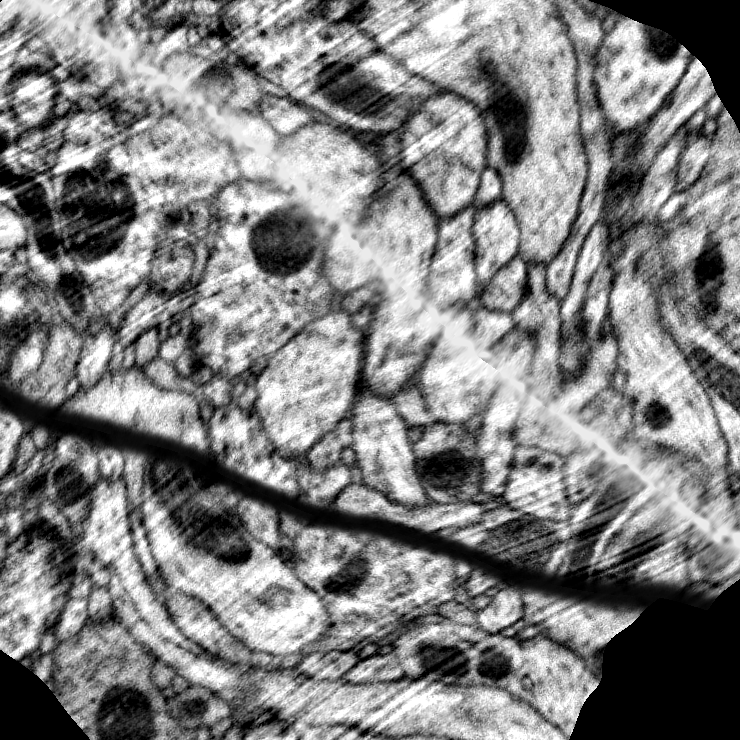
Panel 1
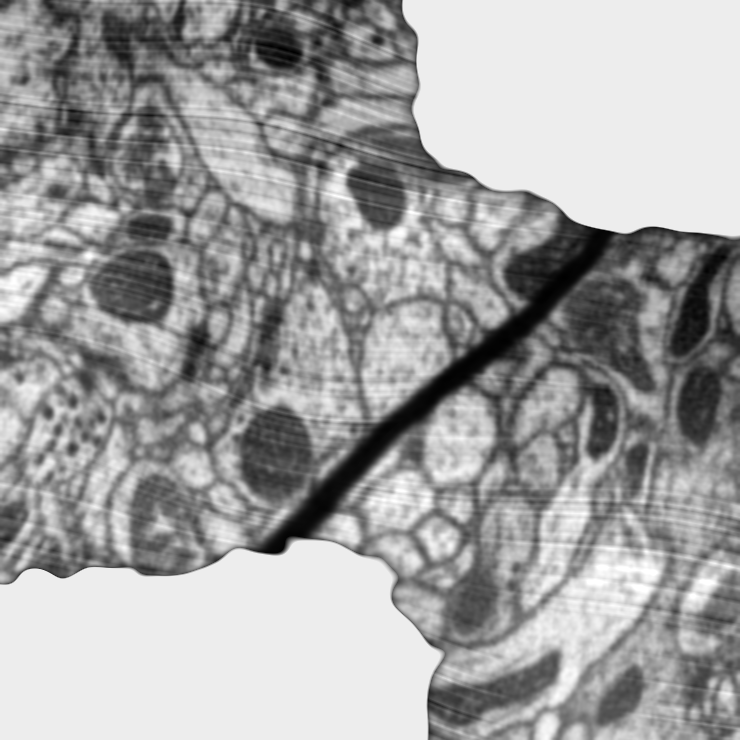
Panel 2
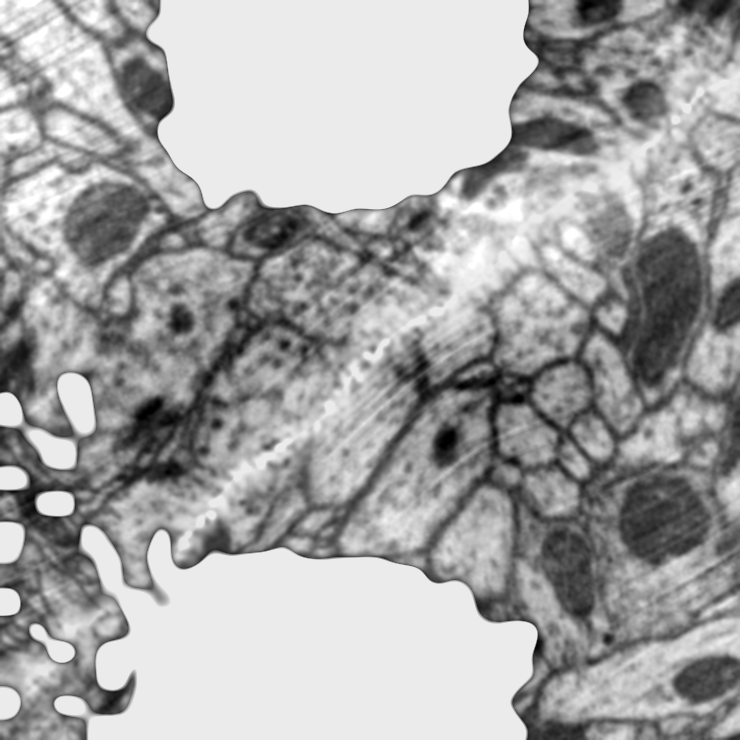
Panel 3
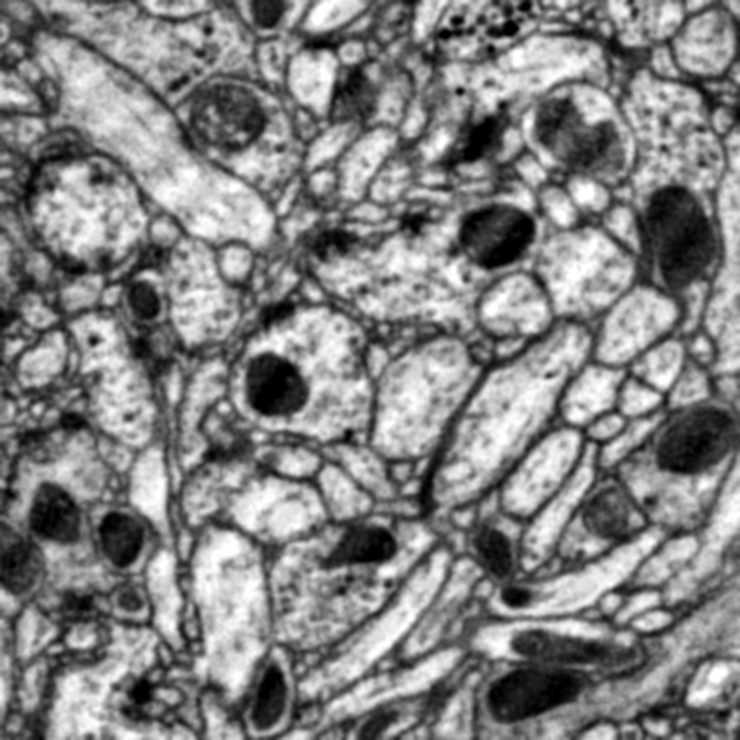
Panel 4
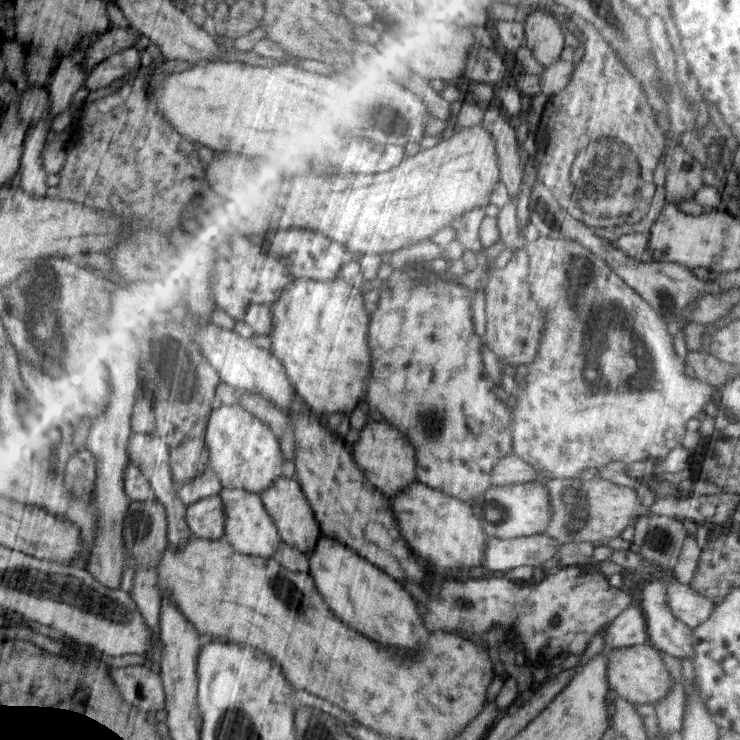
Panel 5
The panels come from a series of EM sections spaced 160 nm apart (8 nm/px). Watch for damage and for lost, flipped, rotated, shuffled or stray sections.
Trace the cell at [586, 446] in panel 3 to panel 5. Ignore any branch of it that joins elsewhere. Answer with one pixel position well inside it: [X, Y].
[205, 519]

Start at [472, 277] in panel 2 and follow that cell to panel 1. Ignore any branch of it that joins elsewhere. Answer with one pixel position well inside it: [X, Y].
[359, 503]

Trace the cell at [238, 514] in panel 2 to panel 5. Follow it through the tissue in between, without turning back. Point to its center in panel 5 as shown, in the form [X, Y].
[512, 470]

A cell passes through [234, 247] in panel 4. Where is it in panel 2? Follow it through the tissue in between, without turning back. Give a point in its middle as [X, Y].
[281, 135]

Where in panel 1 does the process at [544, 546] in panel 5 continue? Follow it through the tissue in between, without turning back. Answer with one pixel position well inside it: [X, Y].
[284, 116]

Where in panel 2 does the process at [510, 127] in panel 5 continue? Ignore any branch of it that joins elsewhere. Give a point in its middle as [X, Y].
[207, 219]

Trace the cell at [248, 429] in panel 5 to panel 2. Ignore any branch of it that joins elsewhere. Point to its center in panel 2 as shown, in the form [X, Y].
[467, 426]

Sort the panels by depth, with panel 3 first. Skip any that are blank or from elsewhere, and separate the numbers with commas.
3, 4, 2, 1, 5

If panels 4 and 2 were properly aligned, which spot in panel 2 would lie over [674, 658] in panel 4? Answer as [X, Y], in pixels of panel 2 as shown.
[680, 548]

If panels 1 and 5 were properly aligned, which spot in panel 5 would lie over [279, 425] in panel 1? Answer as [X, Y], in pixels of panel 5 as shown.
[300, 287]

